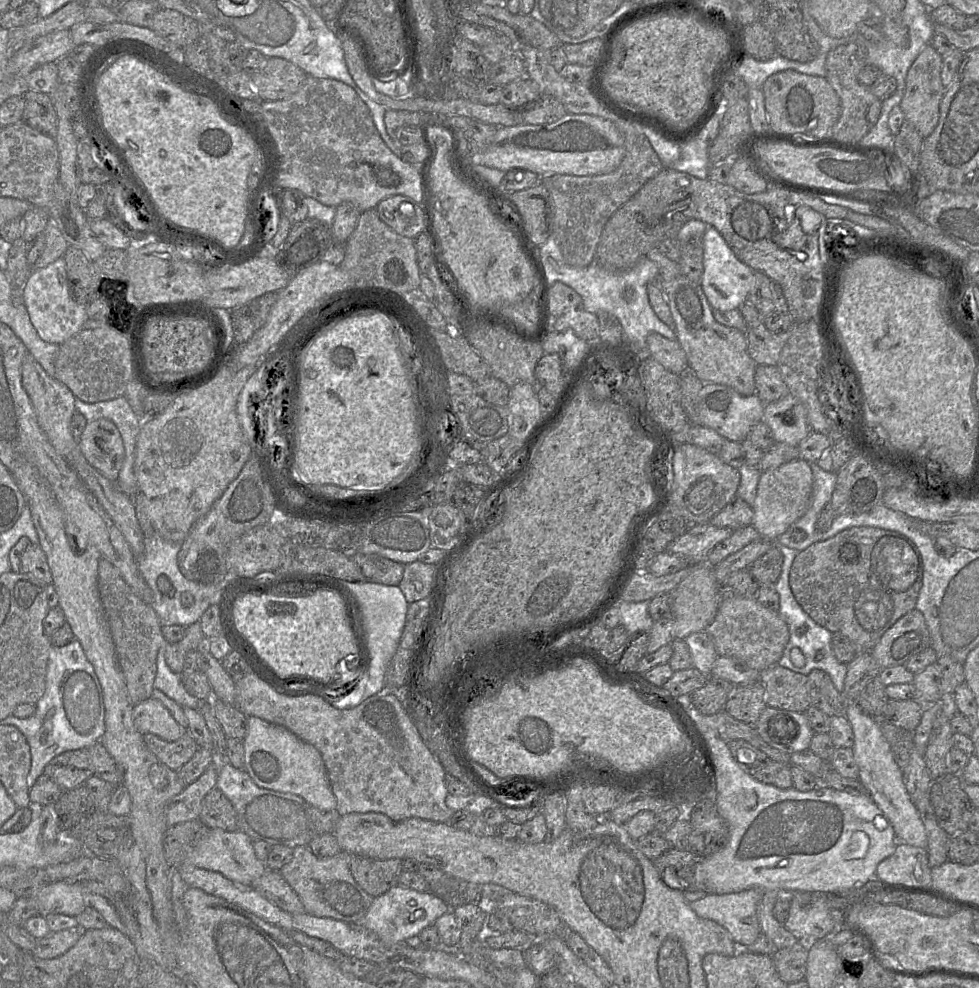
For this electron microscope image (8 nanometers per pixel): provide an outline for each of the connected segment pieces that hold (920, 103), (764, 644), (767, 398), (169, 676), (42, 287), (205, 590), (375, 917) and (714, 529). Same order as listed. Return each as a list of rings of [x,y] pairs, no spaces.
[[[929,44],[923,48],[907,73],[905,92],[900,107],[905,119],[914,125],[923,139],[932,134],[939,122],[940,103],[946,92],[941,79],[942,67],[943,56],[932,44]]]
[[[756,597],[722,598],[714,620],[704,631],[711,636],[718,656],[736,659],[759,672],[779,663],[790,639],[785,620],[778,612],[763,606]]]
[[[757,365],[755,372],[757,394],[765,403],[775,402],[790,394],[777,365]]]
[[[163,645],[157,654],[157,671],[153,684],[154,689],[161,690],[182,707],[190,707],[201,711],[203,703],[209,701],[201,701],[186,691],[182,683],[181,675],[173,672],[168,666],[165,653],[166,647]]]
[[[63,257],[42,269],[31,271],[21,289],[21,296],[32,325],[43,341],[61,345],[83,329],[87,305],[77,303],[72,297]]]
[[[144,533],[144,552],[137,558],[138,568],[148,586],[155,592],[161,592],[168,604],[168,615],[161,618],[157,614],[161,626],[180,625],[188,627],[199,621],[202,614],[217,602],[216,591],[220,586],[198,584],[184,577],[178,567],[178,552],[182,542],[168,541],[158,534]]]
[[[397,884],[374,897],[360,925],[387,943],[406,943],[408,938],[418,936],[423,929],[434,925],[440,916],[449,911],[452,911],[451,907],[434,893],[418,892]]]
[[[710,523],[690,525],[686,532],[670,542],[666,552],[686,560],[688,566],[706,563],[709,552],[727,539],[733,530]]]

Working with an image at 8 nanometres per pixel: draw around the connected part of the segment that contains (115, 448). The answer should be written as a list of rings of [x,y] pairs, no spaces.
[[[108,419],[88,422],[78,447],[87,462],[106,479],[116,482],[124,461],[124,446],[119,430]]]

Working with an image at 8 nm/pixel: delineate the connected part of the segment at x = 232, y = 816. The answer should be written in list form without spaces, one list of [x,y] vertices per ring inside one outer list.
[[[217,787],[203,798],[199,819],[208,828],[229,832],[238,830],[236,811],[230,800]]]

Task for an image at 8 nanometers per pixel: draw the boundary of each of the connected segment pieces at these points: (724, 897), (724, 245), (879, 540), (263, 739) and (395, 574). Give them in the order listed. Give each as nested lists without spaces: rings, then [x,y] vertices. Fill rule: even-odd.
[[[751,888],[731,894],[707,894],[689,905],[699,917],[723,926],[735,943],[749,945],[762,933],[758,920],[761,896],[761,890]]]
[[[713,226],[703,235],[704,271],[701,288],[712,309],[730,311],[738,309],[748,299],[753,287],[754,270],[735,255],[724,237]]]
[[[856,526],[845,529],[840,533],[836,534],[834,537],[829,538],[824,541],[819,541],[811,544],[806,549],[798,552],[790,570],[789,583],[792,592],[803,608],[803,610],[820,626],[825,627],[831,633],[841,633],[847,638],[849,638],[855,647],[857,652],[868,652],[877,644],[882,635],[894,625],[902,616],[910,612],[916,607],[917,598],[919,591],[922,586],[923,580],[923,565],[922,558],[913,545],[913,543],[908,540],[903,535],[877,527],[868,526]]]
[[[247,716],[243,747],[243,768],[259,787],[298,795],[320,810],[336,809],[336,797],[320,752],[293,732],[259,717]]]
[[[350,553],[363,575],[371,582],[398,586],[403,577],[404,564],[376,554]]]

